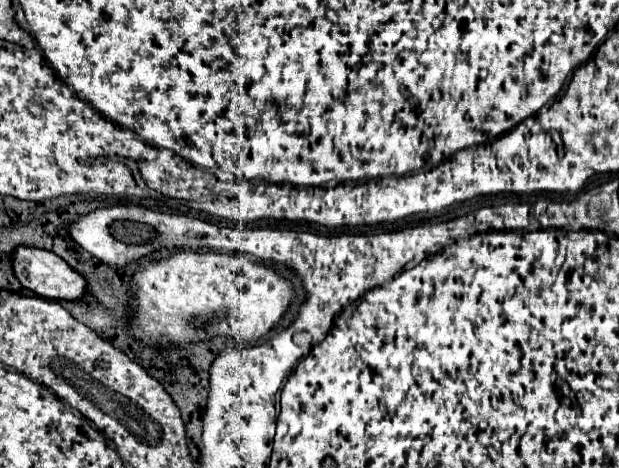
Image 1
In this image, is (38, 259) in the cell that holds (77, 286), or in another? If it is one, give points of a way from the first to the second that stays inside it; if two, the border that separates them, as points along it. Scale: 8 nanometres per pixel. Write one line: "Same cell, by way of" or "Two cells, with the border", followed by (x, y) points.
Same cell, by way of (61, 282)

